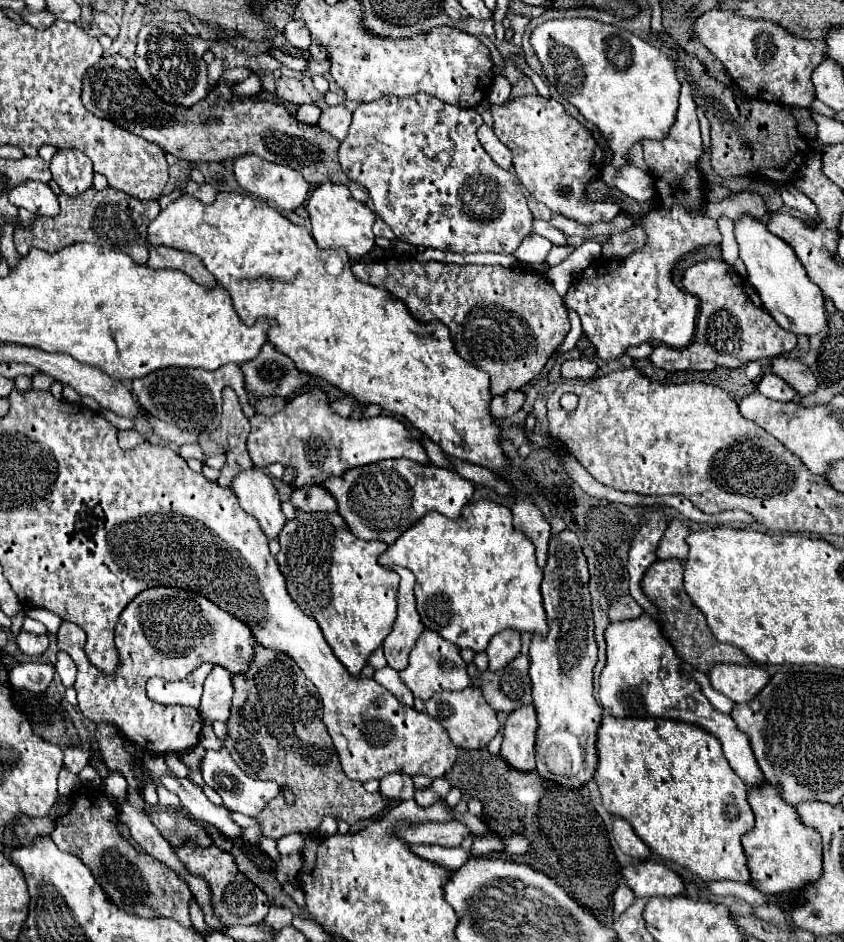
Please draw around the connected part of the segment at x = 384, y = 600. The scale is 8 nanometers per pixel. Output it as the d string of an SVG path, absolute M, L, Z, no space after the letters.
M295 509L295 519L289 519L285 527L281 529L279 535L279 545L281 551L277 553L277 563L279 571L283 573L287 581L287 591L293 597L293 601L299 605L299 609L313 617L325 641L331 645L335 657L345 665L345 669L351 675L359 675L361 669L367 665L369 655L383 645L385 637L391 633L393 623L395 623L395 613L397 613L397 585L399 585L399 575L389 569L379 565L377 557L385 551L385 543L381 541L363 541L357 539L345 519L337 513L305 513Z

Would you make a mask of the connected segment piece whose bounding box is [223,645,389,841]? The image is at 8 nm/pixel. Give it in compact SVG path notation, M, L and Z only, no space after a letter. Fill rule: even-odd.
M261 645L255 653L251 669L245 675L233 677L235 695L231 719L227 723L229 737L223 745L241 769L253 771L259 779L275 781L279 787L287 785L295 795L293 807L285 805L279 795L257 815L263 825L263 835L277 841L295 831L317 829L325 815L331 815L335 821L355 825L357 821L375 817L387 809L389 799L381 799L379 791L369 793L363 783L351 781L343 773L323 723L319 691L303 675L299 665L285 653L265 649Z

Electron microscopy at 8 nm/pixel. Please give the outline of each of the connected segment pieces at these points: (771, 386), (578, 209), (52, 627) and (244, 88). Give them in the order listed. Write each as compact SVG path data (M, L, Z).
M773 373L763 375L763 379L757 385L757 391L773 401L793 401L797 397L797 391L793 391L781 377Z
M527 95L527 97L515 97L503 105L491 105L489 111L493 117L495 135L513 151L513 167L517 179L539 203L547 205L553 213L561 213L583 225L597 223L597 221L611 221L619 213L617 203L597 203L587 199L587 191L585 191L587 183L597 179L605 167L603 149L593 139L591 131L585 125L581 125L575 117L571 117L559 101L543 99L539 95Z
M33 607L33 609L27 609L25 611L31 619L37 619L37 621L41 621L45 627L47 627L47 633L49 635L55 635L57 633L57 627L61 627L61 617L57 617L53 611L49 611L49 609L37 609L37 607Z
M251 73L251 77L247 77L245 81L241 81L241 83L237 83L237 85L233 87L233 93L235 93L235 95L247 95L247 97L259 95L261 91L263 91L261 79L259 79L259 75L255 75L255 73Z

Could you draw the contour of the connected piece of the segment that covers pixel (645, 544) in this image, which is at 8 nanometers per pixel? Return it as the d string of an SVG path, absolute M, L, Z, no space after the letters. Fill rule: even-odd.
M659 509L653 511L653 513L647 513L641 531L639 531L639 535L635 537L635 541L629 549L629 563L627 563L629 577L631 577L631 597L655 621L657 621L657 609L653 607L653 603L649 603L649 597L643 595L641 579L643 579L643 573L647 571L647 567L657 559L655 549L657 549L659 539L661 539L665 529L667 529L667 523L663 521L663 513Z

